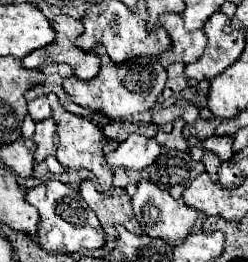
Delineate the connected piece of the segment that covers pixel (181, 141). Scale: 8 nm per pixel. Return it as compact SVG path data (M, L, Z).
M181 118L173 120L173 130L167 134L165 148L177 148L177 150L187 150L187 140L183 136L183 126L185 122Z

